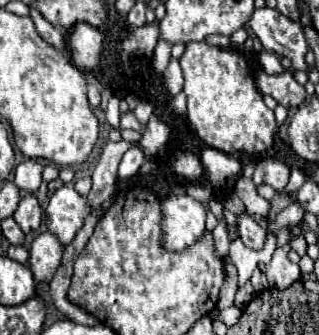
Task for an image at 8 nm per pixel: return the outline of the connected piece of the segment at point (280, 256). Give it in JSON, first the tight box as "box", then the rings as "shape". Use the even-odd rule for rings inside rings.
{"box":[265,231,301,289],"shape":[[[283,231],[277,235],[277,241],[279,241],[279,249],[275,251],[271,263],[267,265],[265,277],[267,277],[271,289],[287,289],[297,277],[301,277],[301,273],[299,273],[297,265],[293,265],[287,259],[289,245],[283,245]]]}

